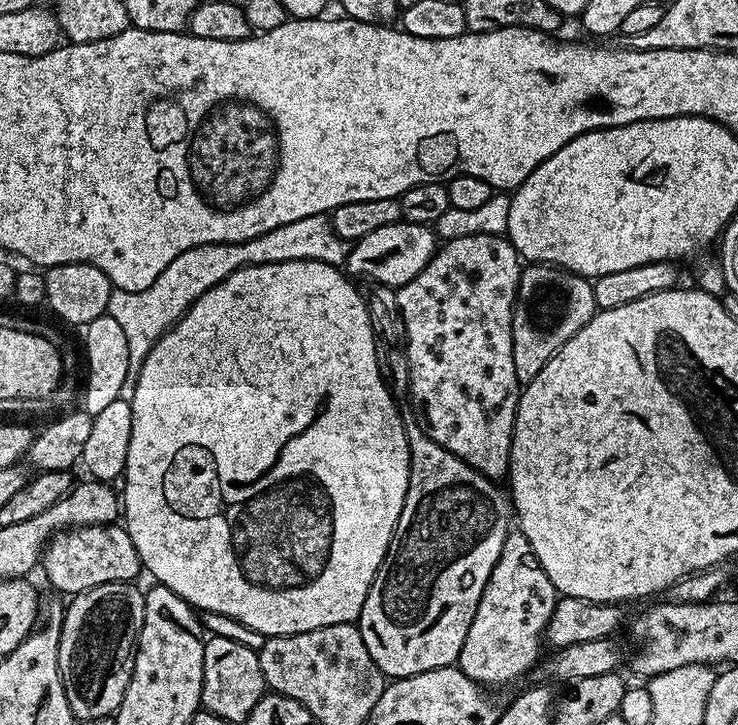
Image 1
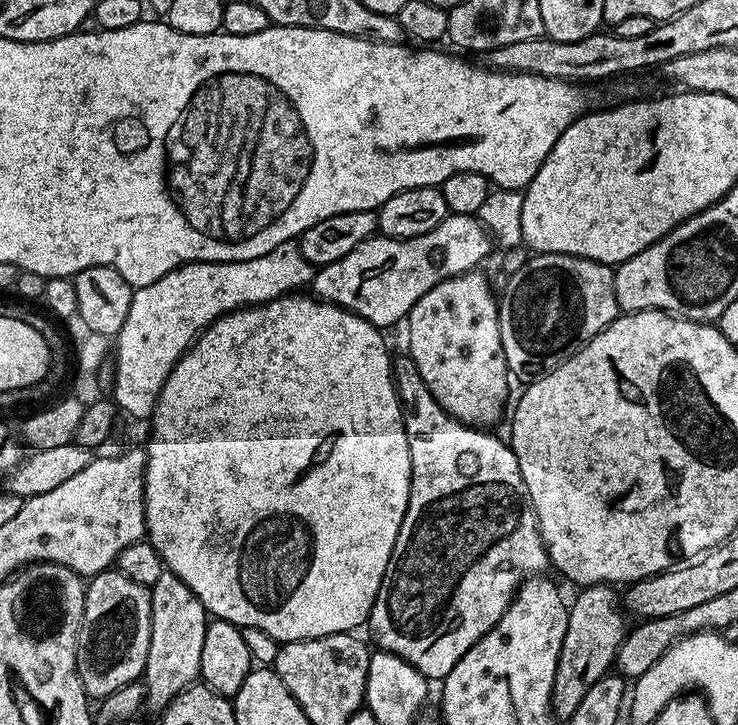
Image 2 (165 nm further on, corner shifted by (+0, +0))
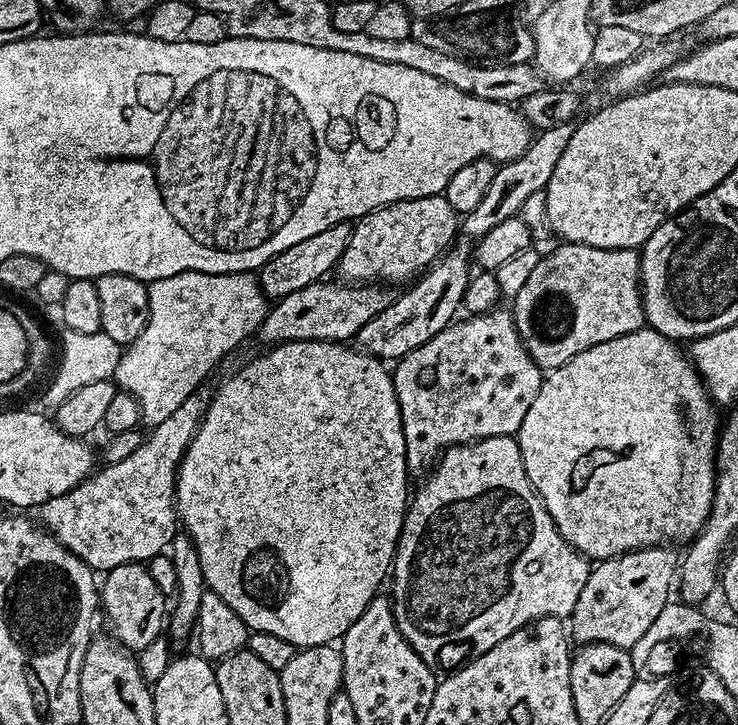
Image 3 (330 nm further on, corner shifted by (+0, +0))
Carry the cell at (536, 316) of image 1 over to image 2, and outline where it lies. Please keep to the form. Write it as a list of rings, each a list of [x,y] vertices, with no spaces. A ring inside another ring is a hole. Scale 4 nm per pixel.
[[[553,252],[529,257],[498,296],[506,366],[515,379],[517,376],[523,382],[540,380],[565,364],[621,315],[614,294],[616,273],[609,265]]]

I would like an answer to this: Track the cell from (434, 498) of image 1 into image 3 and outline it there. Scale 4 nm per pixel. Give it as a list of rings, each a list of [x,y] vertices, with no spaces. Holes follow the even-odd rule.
[[[491,436],[485,440],[473,440],[471,444],[456,444],[448,448],[436,461],[434,467],[427,473],[424,485],[415,489],[411,497],[408,511],[404,514],[404,525],[400,531],[400,543],[396,545],[396,556],[390,569],[390,599],[392,613],[400,633],[410,642],[410,646],[437,674],[451,674],[463,668],[469,660],[476,660],[486,650],[494,650],[502,638],[510,638],[514,630],[527,628],[534,620],[543,616],[571,617],[574,604],[578,602],[578,594],[582,594],[582,586],[586,586],[586,578],[590,571],[589,561],[581,552],[571,548],[562,538],[558,526],[550,518],[546,506],[541,502],[540,495],[532,489],[530,478],[526,474],[526,466],[522,462],[520,443],[515,436]]]

